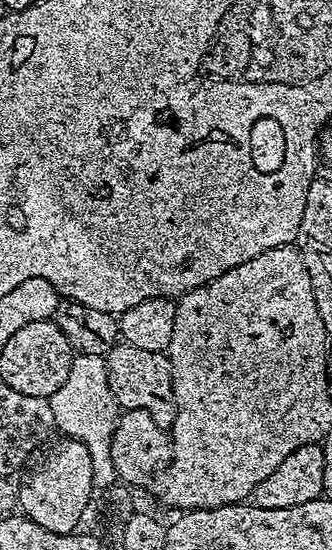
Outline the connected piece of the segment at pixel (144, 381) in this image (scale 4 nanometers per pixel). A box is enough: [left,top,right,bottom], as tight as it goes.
[107,342,175,429]

